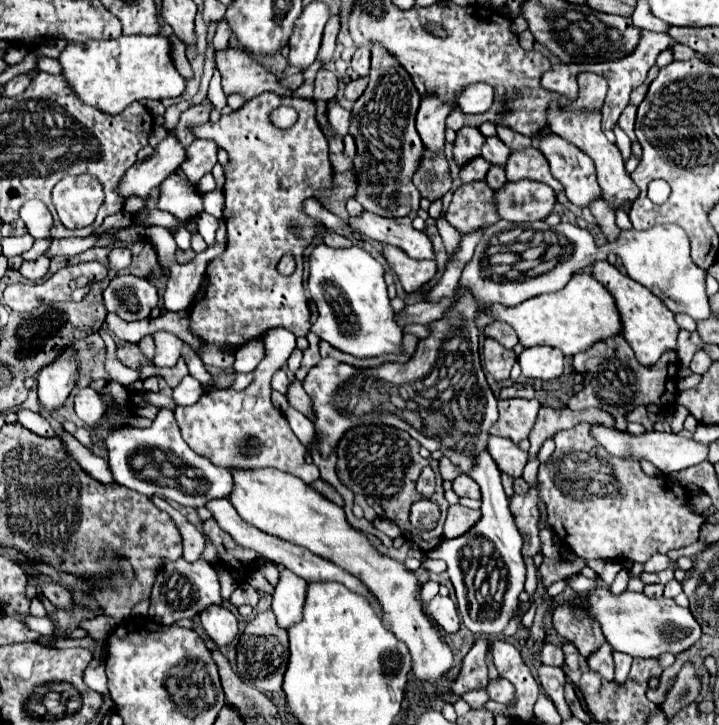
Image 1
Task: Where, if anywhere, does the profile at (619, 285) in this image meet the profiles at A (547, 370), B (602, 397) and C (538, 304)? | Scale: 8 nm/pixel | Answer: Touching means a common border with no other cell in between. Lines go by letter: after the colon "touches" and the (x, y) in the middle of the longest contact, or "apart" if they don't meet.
A: apart
B: touches (635, 354)
C: touches (611, 297)

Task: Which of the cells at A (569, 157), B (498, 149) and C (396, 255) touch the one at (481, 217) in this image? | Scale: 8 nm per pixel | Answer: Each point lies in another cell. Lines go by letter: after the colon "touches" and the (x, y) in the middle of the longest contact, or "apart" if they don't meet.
A: apart
B: apart
C: apart

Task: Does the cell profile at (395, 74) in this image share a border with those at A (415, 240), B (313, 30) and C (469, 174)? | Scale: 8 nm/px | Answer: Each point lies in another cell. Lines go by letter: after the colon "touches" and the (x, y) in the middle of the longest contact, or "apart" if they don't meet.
A: touches (382, 215)
B: apart
C: apart

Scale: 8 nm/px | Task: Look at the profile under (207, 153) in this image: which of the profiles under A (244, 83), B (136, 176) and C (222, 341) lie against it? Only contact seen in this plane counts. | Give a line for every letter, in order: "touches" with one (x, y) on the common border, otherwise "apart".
A: apart
B: touches (183, 159)
C: touches (209, 139)

